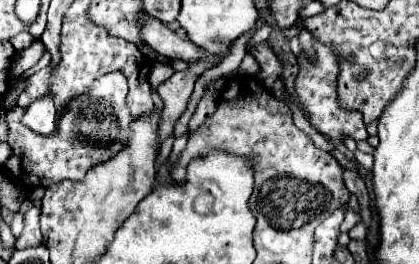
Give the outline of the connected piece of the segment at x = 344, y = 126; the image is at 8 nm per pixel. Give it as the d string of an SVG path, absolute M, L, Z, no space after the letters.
M313 42L315 52L317 52L317 60L315 62L307 62L305 56L301 56L299 64L299 76L295 82L295 92L301 100L301 104L305 106L305 110L309 112L309 120L313 124L315 130L319 130L321 134L339 140L343 134L351 136L355 142L359 140L367 140L367 130L363 124L363 118L359 112L349 112L339 108L337 104L337 90L335 90L335 78L339 74L339 62L337 62L337 54L331 50L331 46L321 44L321 42Z

